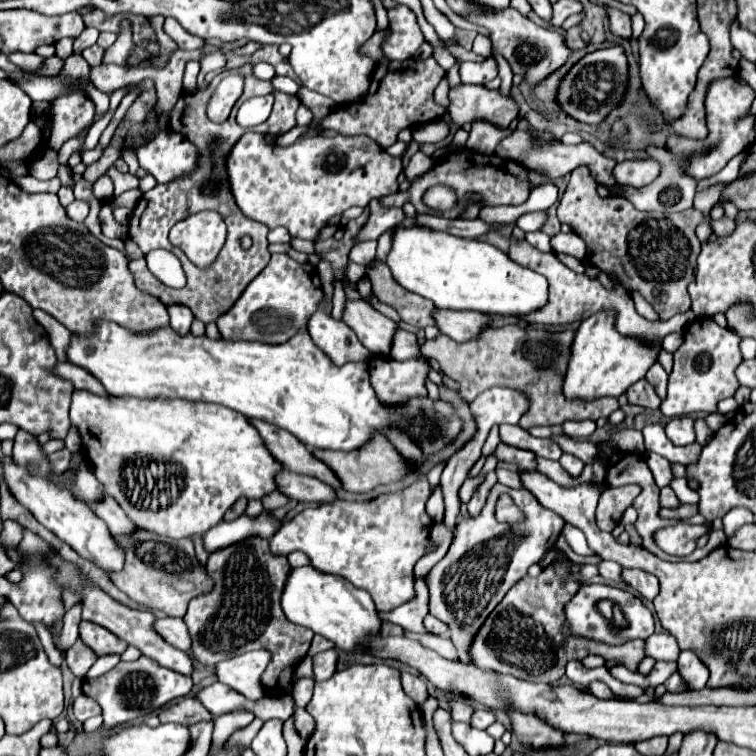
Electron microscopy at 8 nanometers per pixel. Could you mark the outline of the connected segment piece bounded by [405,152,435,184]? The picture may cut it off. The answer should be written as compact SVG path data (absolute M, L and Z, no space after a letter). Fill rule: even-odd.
M415 152L415 154L411 156L407 168L405 168L405 178L409 180L409 184L413 184L415 178L423 176L429 168L433 168L433 164L435 164L435 162L433 162L431 156L425 156L423 152Z

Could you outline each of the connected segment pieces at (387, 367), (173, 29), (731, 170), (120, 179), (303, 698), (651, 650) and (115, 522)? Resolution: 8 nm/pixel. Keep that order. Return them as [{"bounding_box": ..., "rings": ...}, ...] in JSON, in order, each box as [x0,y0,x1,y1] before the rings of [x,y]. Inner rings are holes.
[{"bounding_box":[369,356,429,406],"rings":[[[373,356],[369,360],[371,386],[375,388],[379,402],[387,406],[405,404],[409,398],[415,398],[415,396],[427,396],[427,386],[425,386],[427,374],[429,374],[429,364],[421,356],[415,356],[413,360],[405,360],[405,362],[391,360],[391,356]]]},{"bounding_box":[163,18,203,50],"rings":[[[165,18],[165,24],[163,24],[163,30],[179,44],[179,48],[183,50],[197,50],[203,46],[203,40],[189,34],[175,18]]]},{"bounding_box":[697,152,747,192],"rings":[[[741,152],[741,154],[732,158],[719,173],[711,176],[711,178],[703,178],[697,184],[697,192],[701,192],[701,190],[705,190],[705,188],[709,188],[717,183],[726,183],[735,180],[739,175],[741,162],[745,157],[747,157],[747,153]]]},{"bounding_box":[109,166,135,196],"rings":[[[113,166],[109,168],[109,178],[113,180],[113,184],[115,184],[115,196],[119,196],[119,194],[123,194],[123,192],[127,192],[127,190],[131,190],[131,188],[135,188],[135,176],[131,176],[131,174],[121,174],[119,170],[115,170]]]},{"bounding_box":[292,678,314,708],"rings":[[[309,678],[298,679],[293,686],[292,697],[297,706],[305,708],[312,698],[314,681]]]},{"bounding_box":[645,632,679,660],"rings":[[[663,632],[663,634],[653,634],[645,640],[645,656],[651,656],[655,660],[677,660],[679,656],[679,646],[677,640]]]},{"bounding_box":[89,496,137,534],"rings":[[[103,496],[99,504],[89,504],[89,506],[107,524],[111,534],[131,534],[133,530],[137,530],[137,526],[125,516],[125,512],[111,496]]]}]

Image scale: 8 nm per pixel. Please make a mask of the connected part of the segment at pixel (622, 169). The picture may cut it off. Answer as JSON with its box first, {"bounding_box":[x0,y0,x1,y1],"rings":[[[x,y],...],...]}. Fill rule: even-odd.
{"bounding_box":[613,158,659,188],"rings":[[[652,158],[626,160],[615,166],[613,176],[615,176],[617,186],[643,188],[643,186],[651,184],[659,176],[659,164]]]}

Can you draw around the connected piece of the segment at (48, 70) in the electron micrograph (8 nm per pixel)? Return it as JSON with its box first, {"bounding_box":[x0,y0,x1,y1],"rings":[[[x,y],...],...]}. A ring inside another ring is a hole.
{"bounding_box":[27,56,63,76],"rings":[[[57,56],[45,58],[45,62],[37,68],[37,72],[27,72],[27,74],[35,74],[35,76],[57,76],[63,70],[63,60]]]}

